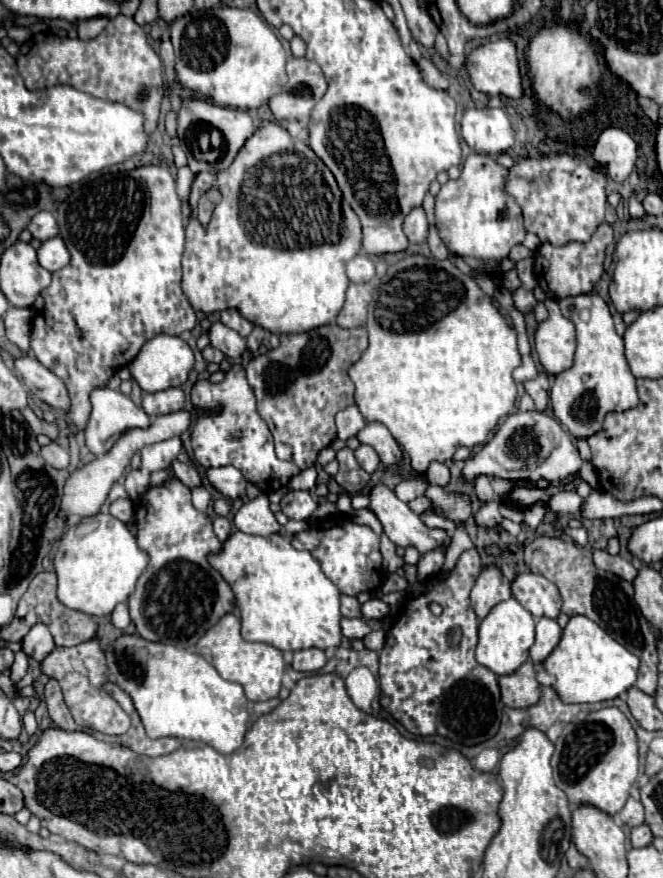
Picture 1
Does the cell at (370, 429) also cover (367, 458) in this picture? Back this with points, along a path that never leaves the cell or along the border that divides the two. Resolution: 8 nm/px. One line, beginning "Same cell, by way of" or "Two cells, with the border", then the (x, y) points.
Two cells, with the border (360, 444), (370, 445), (377, 452), (377, 455), (380, 459), (381, 467)

